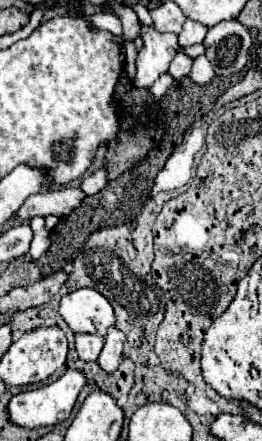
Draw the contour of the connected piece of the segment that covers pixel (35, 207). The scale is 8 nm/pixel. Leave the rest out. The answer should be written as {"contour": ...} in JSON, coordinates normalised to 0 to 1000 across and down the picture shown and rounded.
{"contour":[[[260,422],[237,431],[183,431],[183,435],[153,435],[130,440],[99,454],[99,463],[84,463],[84,472],[61,481],[61,490],[76,499],[115,499],[130,490],[252,490],[267,485],[282,472],[305,467],[305,458],[328,449],[328,440],[298,426],[298,422]]]}

